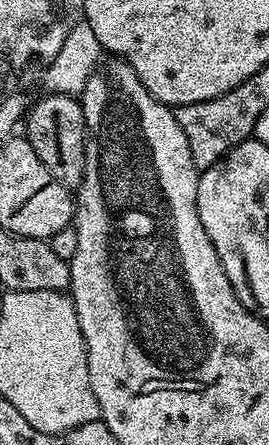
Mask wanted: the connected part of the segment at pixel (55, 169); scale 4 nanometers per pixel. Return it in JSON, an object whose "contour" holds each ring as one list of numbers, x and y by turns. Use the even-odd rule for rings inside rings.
{"contour":[[47,93,45,97,29,107,24,118,24,136,28,144,32,144,32,152,40,156,41,166,48,168,55,182,77,188,82,185,86,163,86,121,82,103,72,94]]}

